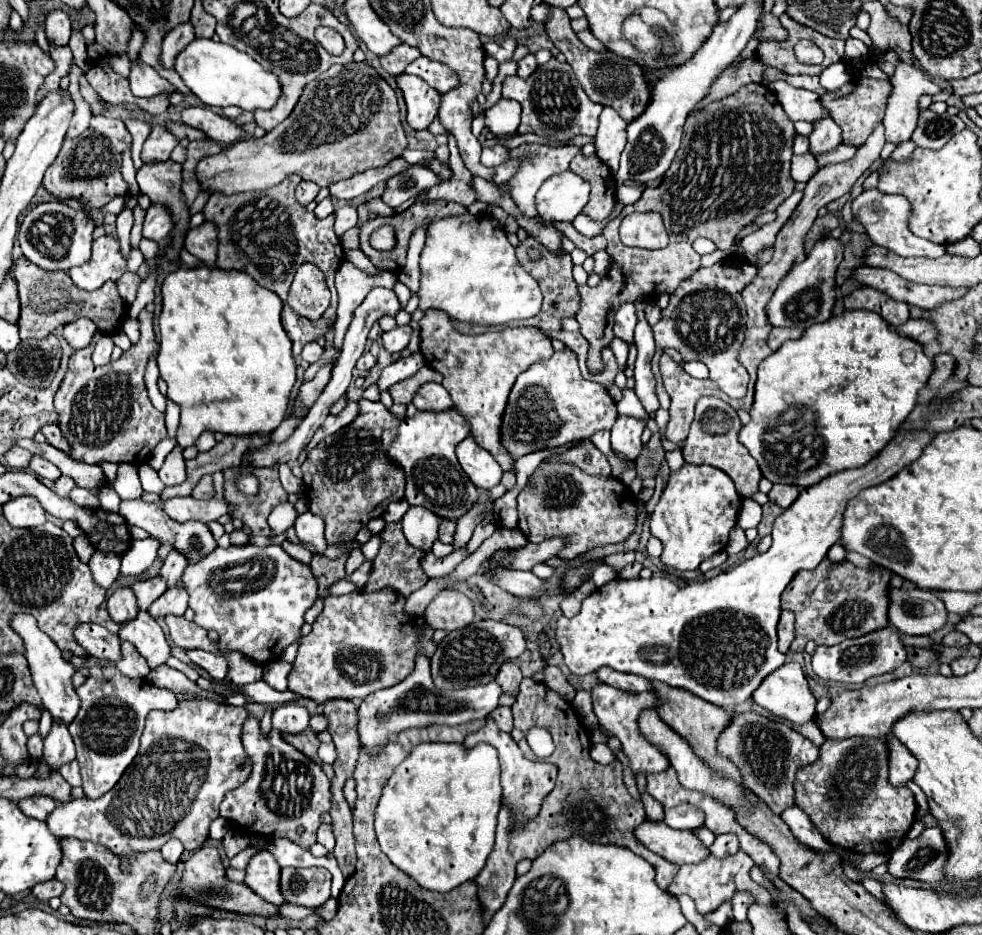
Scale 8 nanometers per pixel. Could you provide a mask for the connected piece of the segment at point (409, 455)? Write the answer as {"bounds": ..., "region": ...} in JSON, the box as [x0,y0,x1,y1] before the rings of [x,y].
{"bounds":[383,409,477,521],"region":[[[457,409],[417,411],[413,417],[405,417],[397,429],[385,431],[383,447],[407,475],[405,499],[409,505],[423,505],[441,519],[453,521],[471,509],[477,499],[477,487],[469,481],[455,455],[457,443],[465,439],[469,431],[469,421]]]}

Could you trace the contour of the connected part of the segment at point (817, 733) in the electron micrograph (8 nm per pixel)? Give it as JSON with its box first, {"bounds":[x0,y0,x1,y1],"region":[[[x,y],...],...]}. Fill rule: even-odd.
{"bounds":[795,721,825,747],"region":[[[809,721],[809,723],[805,723],[805,725],[797,725],[795,729],[797,729],[801,735],[805,735],[807,739],[811,739],[817,747],[821,747],[823,741],[825,741],[825,737],[821,735],[821,729],[819,729],[819,725],[817,725],[815,721]]]}

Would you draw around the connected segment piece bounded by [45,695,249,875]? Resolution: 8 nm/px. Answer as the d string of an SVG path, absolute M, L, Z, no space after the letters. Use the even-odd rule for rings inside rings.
M201 695L183 697L187 697L187 701L177 705L173 711L151 711L147 715L139 753L111 791L99 799L83 797L57 803L45 819L53 835L93 841L111 849L121 859L121 871L125 871L125 875L129 873L131 857L151 849L161 849L171 837L177 837L183 847L191 851L199 849L209 839L209 825L219 817L219 805L225 791L241 785L241 781L249 775L249 761L245 759L245 751L241 747L241 731L247 711L245 707L221 705Z

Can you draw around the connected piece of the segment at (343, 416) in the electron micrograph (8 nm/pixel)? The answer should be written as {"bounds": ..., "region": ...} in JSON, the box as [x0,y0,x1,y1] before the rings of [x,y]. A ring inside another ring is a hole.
{"bounds":[307,401,357,453],"region":[[[355,401],[347,403],[347,407],[345,407],[341,413],[337,413],[337,415],[329,415],[329,417],[323,421],[323,425],[317,429],[313,441],[307,445],[307,453],[309,453],[319,441],[323,441],[327,435],[333,435],[333,433],[339,431],[341,427],[349,425],[349,421],[353,421],[355,415],[357,415],[357,403],[355,403]]]}

